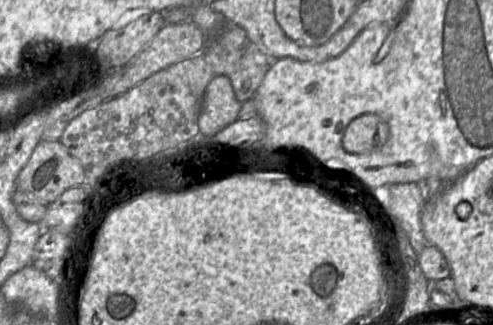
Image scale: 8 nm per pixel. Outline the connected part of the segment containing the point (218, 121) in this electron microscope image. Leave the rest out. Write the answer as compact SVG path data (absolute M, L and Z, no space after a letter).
M215 75L206 87L198 118L199 131L213 136L238 119L241 103L226 75Z

